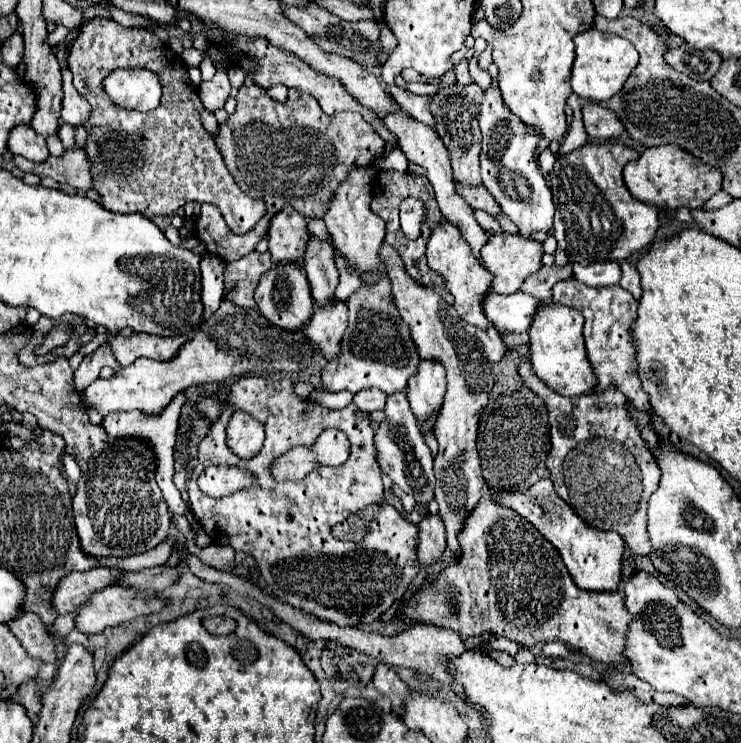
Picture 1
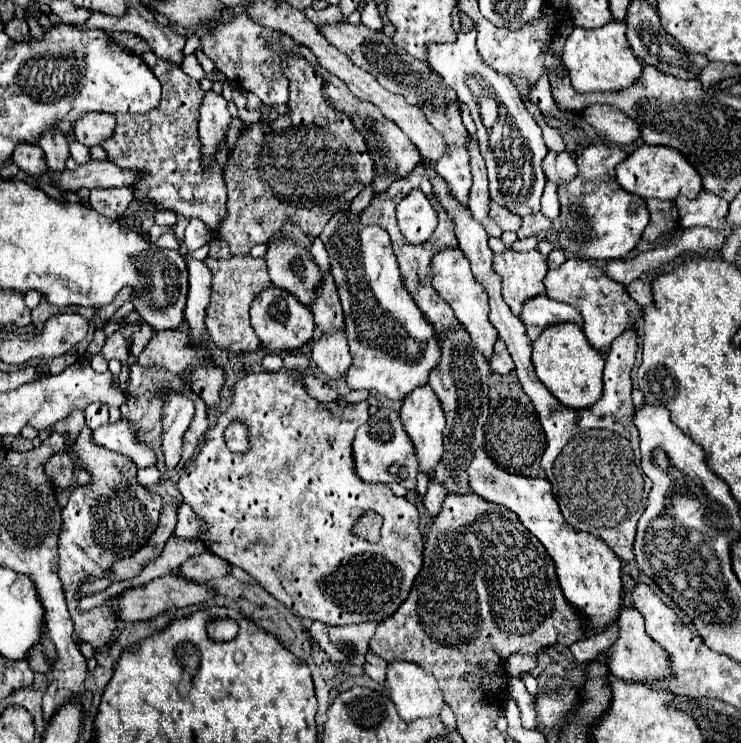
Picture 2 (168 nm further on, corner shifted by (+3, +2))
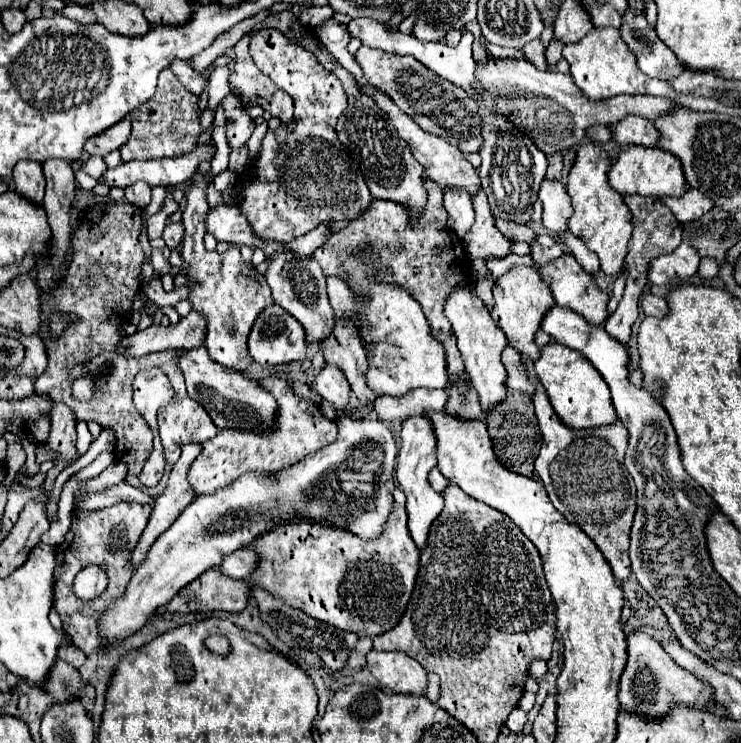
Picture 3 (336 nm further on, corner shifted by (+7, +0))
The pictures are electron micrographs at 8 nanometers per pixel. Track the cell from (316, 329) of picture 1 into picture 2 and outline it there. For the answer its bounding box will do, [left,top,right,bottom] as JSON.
[311,332,351,380]

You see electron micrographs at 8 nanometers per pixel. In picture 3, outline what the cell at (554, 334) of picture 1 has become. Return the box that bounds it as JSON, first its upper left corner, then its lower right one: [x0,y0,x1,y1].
[535,342,617,428]

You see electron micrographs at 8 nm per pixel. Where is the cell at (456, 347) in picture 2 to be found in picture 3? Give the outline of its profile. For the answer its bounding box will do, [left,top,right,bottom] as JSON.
[445,374,485,420]

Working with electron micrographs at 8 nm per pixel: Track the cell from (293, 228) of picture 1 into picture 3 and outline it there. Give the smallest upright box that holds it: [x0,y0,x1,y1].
[265,250,335,342]

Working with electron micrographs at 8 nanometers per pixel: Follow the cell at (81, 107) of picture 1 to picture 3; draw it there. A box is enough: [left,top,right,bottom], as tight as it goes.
[85,116,131,156]

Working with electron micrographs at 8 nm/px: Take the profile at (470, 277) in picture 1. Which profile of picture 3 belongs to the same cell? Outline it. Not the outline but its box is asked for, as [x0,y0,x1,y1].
[445,284,507,412]

